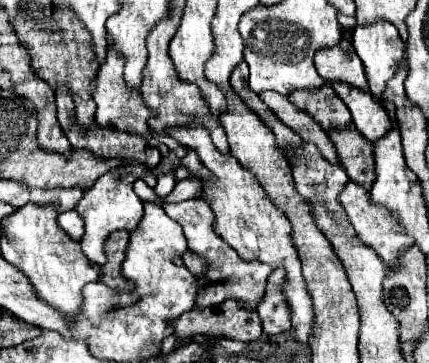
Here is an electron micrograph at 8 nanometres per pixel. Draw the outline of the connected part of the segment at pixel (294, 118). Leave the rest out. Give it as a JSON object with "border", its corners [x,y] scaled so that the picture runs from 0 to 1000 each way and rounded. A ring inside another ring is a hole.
{"border":[[[622,253],[622,259],[604,259],[604,264],[664,347],[674,347],[678,358],[688,358],[702,375],[706,391],[734,397],[758,441],[767,441],[772,452],[790,452],[776,391],[767,386],[762,364],[725,320],[716,320],[711,309],[688,298],[669,264],[655,264],[641,253]]]}

